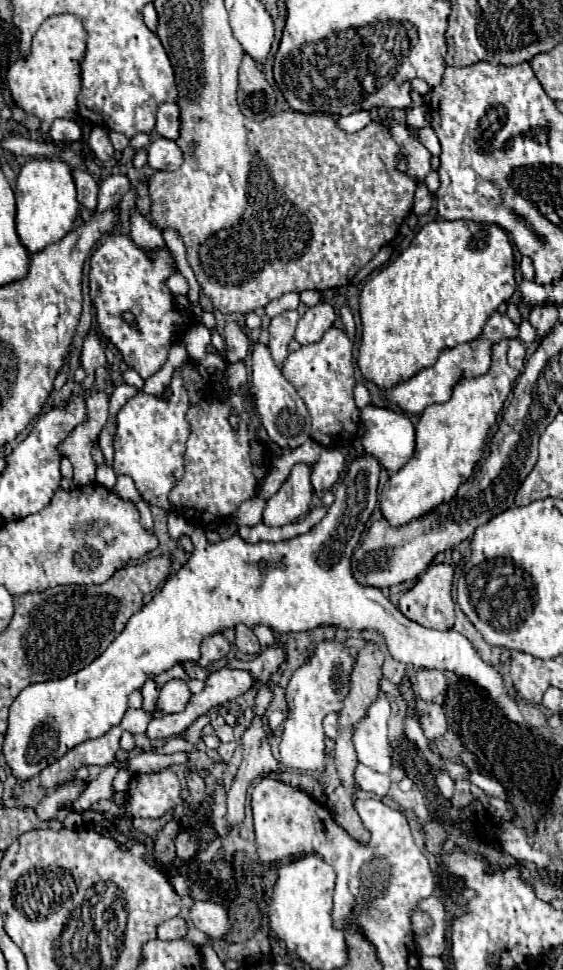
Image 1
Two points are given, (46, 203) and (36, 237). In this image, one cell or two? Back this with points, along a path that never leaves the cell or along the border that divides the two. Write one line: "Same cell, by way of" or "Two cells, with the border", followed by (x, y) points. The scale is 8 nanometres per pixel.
Same cell, by way of (37, 220)

